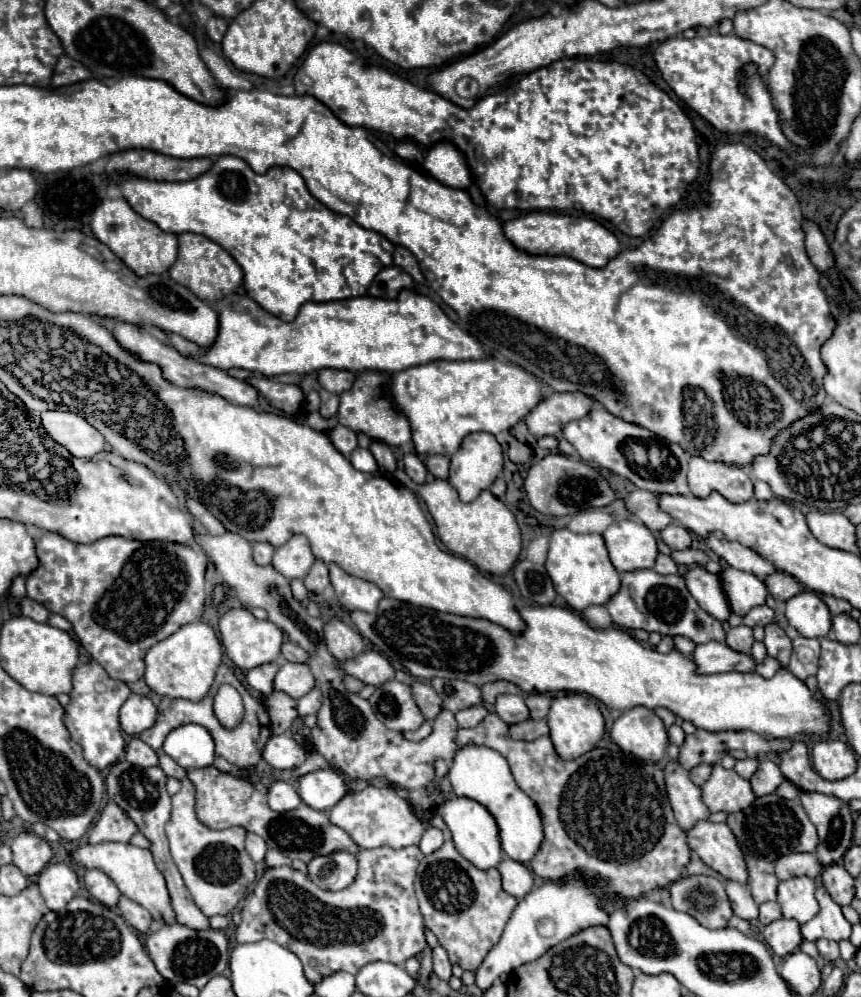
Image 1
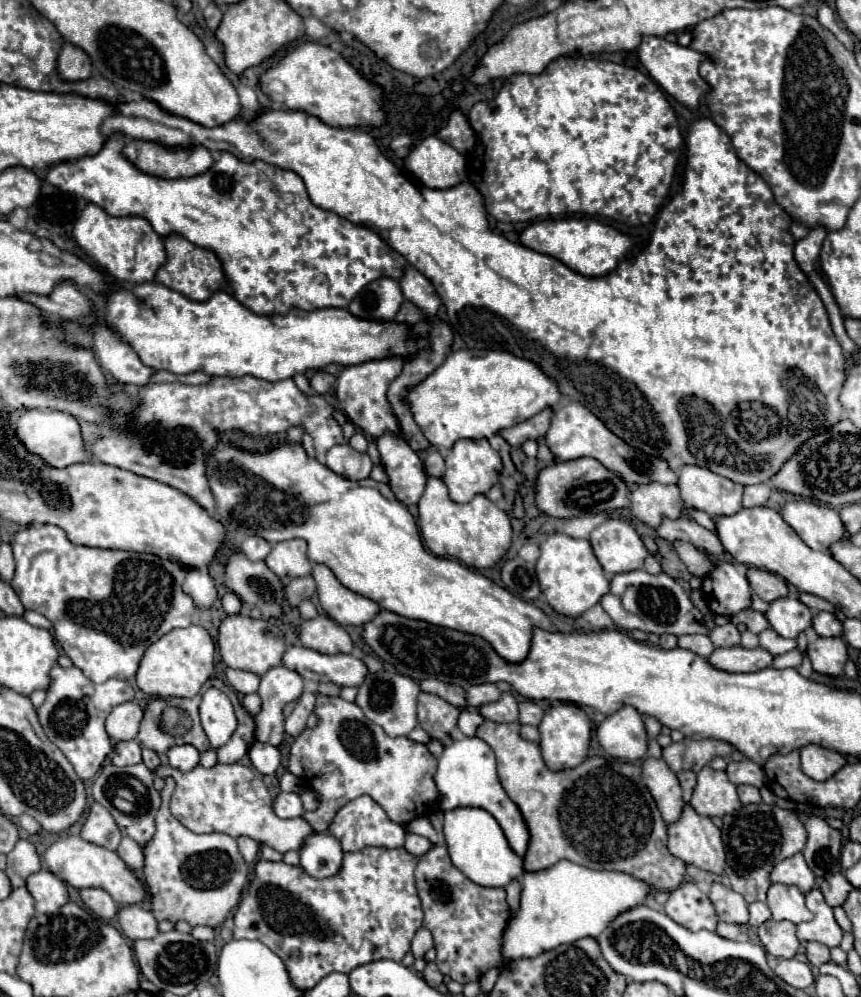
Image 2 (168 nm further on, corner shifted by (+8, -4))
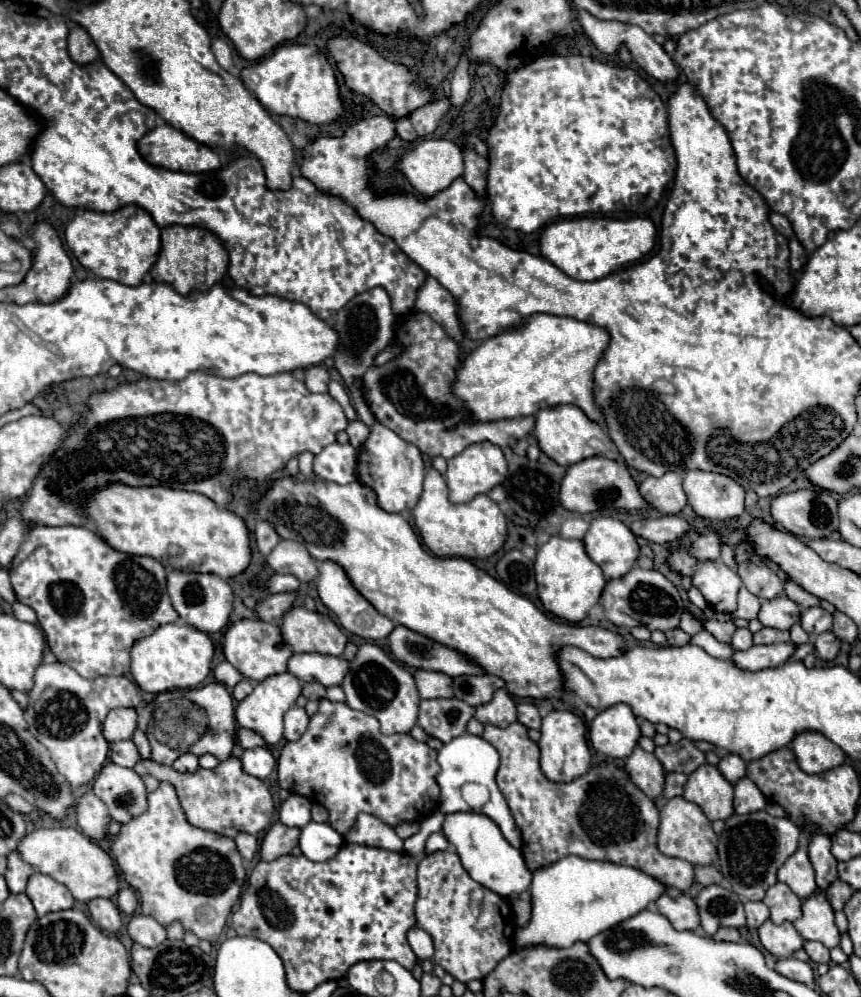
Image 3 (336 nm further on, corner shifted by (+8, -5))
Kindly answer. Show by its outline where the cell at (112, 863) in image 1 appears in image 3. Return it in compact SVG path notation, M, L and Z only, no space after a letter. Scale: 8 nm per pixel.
M55 827L55 829L35 829L25 835L19 843L17 851L23 861L35 867L35 871L53 877L57 883L63 883L77 901L91 901L95 897L115 897L119 893L119 875L117 867L107 851L103 851L97 843L89 841L81 831L71 827Z

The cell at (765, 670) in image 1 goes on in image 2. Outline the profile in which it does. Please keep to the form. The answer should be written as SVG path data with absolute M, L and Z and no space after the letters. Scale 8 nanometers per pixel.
M795 648L793 652L785 652L785 654L777 656L773 660L773 666L775 668L799 668L801 666L801 658L803 658L803 654Z

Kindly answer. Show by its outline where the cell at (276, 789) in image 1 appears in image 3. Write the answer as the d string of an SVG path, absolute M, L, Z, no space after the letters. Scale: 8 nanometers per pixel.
M291 793L283 803L279 811L279 821L287 827L303 827L311 821L311 801L307 797L301 797L297 793Z

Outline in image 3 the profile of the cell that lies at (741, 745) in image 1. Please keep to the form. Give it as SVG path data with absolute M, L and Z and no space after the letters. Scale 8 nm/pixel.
M681 739L675 745L667 743L663 747L657 747L655 757L661 761L665 771L677 771L687 775L705 763L705 753L699 751L689 739Z

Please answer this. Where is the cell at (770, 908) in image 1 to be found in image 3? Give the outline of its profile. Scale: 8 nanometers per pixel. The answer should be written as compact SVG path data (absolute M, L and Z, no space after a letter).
M745 901L745 915L747 927L757 929L769 919L769 907L763 901Z

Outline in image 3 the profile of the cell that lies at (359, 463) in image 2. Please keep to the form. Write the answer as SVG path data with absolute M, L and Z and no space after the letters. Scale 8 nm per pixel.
M331 443L319 455L315 455L315 475L339 485L353 483L357 481L357 457L359 451L353 445Z

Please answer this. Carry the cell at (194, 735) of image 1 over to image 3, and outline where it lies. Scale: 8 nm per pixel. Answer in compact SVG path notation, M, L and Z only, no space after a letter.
M183 753L175 759L173 769L179 771L179 773L193 773L193 771L199 769L199 759L193 753Z

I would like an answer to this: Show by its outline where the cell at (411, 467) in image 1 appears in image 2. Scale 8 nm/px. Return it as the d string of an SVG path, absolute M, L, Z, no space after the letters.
M393 432L377 436L377 448L395 498L405 506L417 504L427 482L427 474L417 452Z

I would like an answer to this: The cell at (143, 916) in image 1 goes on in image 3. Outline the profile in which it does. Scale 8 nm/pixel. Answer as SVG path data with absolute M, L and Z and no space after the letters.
M137 913L131 917L131 921L127 925L127 933L135 943L139 943L143 947L157 947L167 939L165 927L159 925L153 917L143 915L143 913Z

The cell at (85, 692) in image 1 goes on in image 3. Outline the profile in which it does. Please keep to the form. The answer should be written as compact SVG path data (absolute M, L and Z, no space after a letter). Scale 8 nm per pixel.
M65 663L41 665L35 673L35 687L29 691L29 705L25 709L25 721L29 731L41 741L49 751L61 775L67 777L71 787L81 787L93 781L93 777L101 771L107 759L109 743L103 737L103 721L111 709L117 707L137 707L141 703L139 687L129 681L127 677L97 677L97 679L83 679L77 671L73 671Z

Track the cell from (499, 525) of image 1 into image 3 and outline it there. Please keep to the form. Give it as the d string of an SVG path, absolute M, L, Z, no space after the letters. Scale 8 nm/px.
M429 469L425 475L423 495L417 507L413 509L413 517L423 543L437 557L487 559L493 553L497 553L507 539L507 521L495 501L491 501L487 495L477 495L469 503L461 503L461 505L449 503L445 479L435 469Z

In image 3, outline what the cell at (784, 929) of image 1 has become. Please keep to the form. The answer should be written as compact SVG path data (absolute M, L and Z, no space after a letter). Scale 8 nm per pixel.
M767 919L759 927L759 939L761 945L775 957L789 957L793 951L803 947L803 937L789 921L775 925L771 919Z

